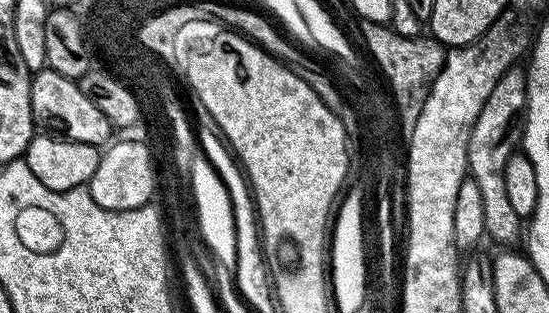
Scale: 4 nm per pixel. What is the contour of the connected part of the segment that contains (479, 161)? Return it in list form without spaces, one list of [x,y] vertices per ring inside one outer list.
[[[514,67],[495,83],[491,95],[487,95],[487,103],[483,103],[483,111],[479,111],[479,119],[471,127],[471,135],[467,143],[467,159],[469,160],[468,176],[479,183],[479,196],[483,199],[483,219],[488,240],[498,241],[501,247],[513,247],[523,237],[523,218],[515,215],[507,195],[507,187],[503,183],[503,171],[507,171],[507,159],[522,144],[525,127],[525,108],[527,107],[527,73],[524,68]]]

